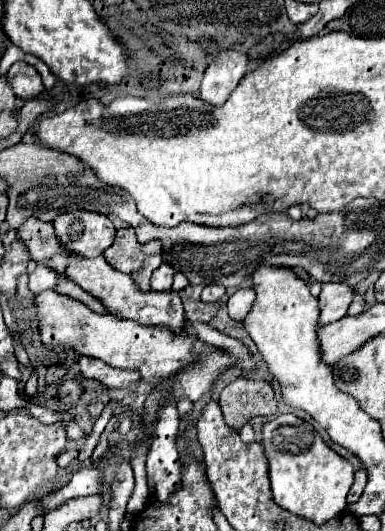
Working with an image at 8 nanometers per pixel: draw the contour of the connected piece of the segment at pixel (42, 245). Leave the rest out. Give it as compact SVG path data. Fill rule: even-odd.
M37 217L25 219L17 229L17 237L27 245L31 259L43 267L49 267L47 261L51 261L51 253L55 253L55 249L63 249L63 245L55 237L53 225Z

